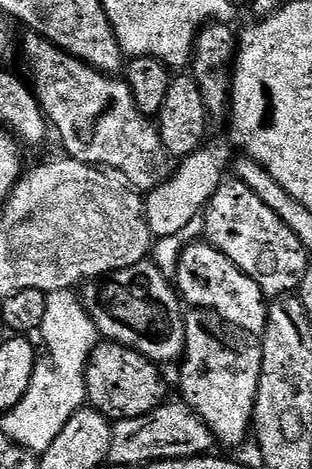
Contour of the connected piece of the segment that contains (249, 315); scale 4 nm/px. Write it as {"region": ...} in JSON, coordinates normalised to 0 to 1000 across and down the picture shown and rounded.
{"region":[[[638,514],[587,535],[558,603],[599,652],[692,663],[712,682],[814,714],[811,721],[846,714],[865,650],[837,612],[663,516]]]}

